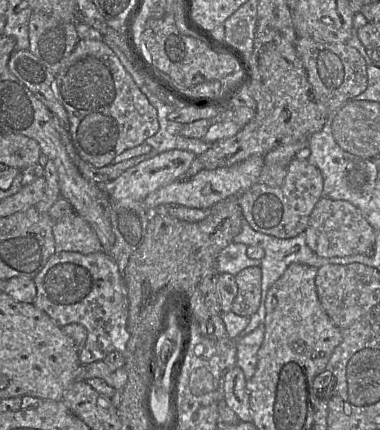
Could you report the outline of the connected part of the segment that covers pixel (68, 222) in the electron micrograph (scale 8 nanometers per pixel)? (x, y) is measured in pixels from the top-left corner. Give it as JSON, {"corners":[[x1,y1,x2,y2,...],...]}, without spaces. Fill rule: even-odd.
{"corners":[[75,212,55,221,53,236,56,252,73,251,87,255,104,251,95,231]]}

